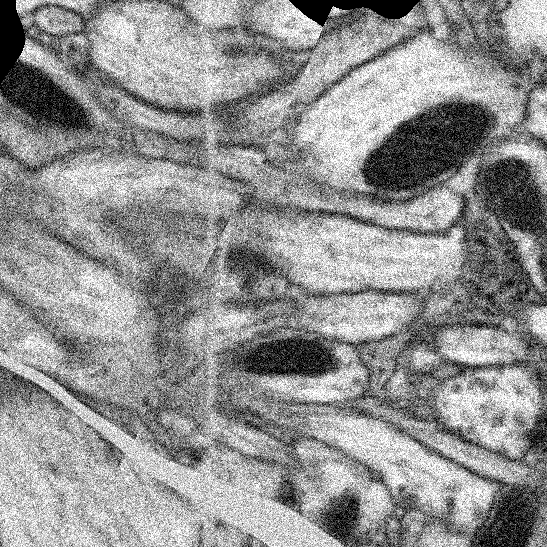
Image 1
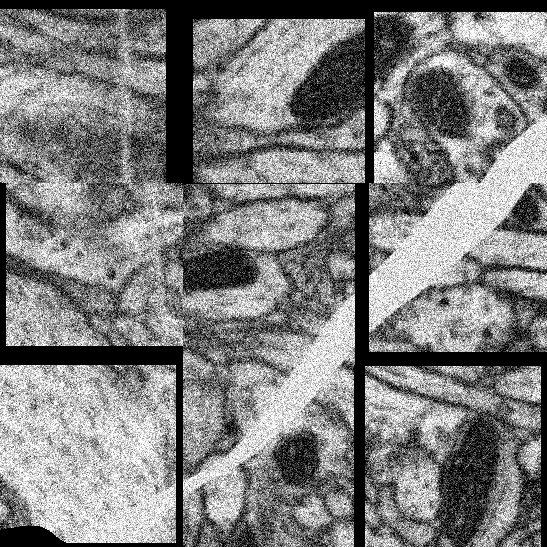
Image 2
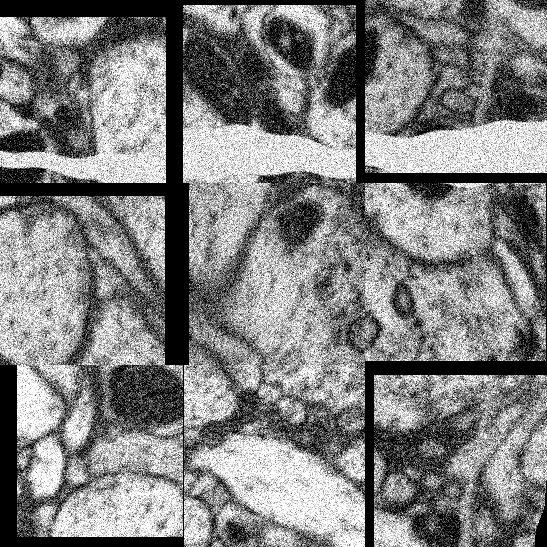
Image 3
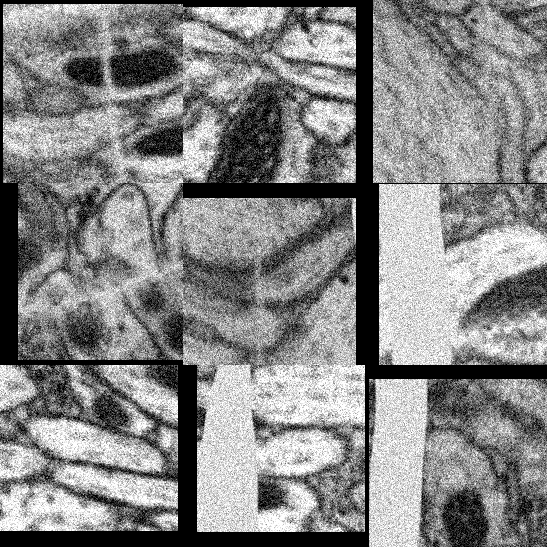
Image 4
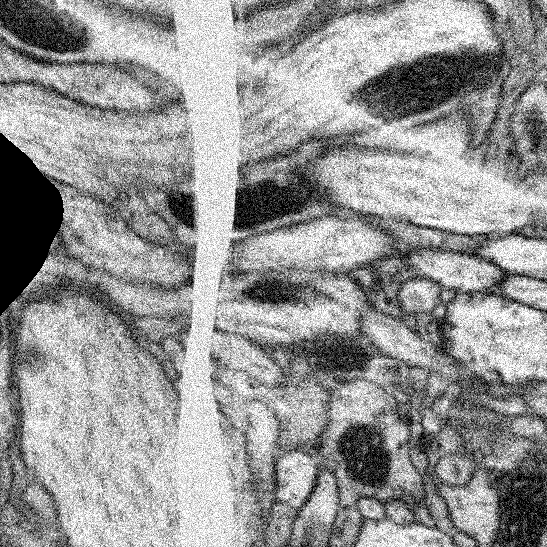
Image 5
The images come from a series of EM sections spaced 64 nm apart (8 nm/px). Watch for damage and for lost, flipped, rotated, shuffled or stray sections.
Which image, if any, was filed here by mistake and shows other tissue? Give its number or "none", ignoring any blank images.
3

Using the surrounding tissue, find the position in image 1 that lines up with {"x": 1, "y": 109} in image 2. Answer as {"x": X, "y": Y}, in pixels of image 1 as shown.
{"x": 87, "y": 196}

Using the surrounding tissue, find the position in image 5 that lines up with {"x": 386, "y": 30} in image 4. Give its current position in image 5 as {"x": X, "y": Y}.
{"x": 112, "y": 344}

